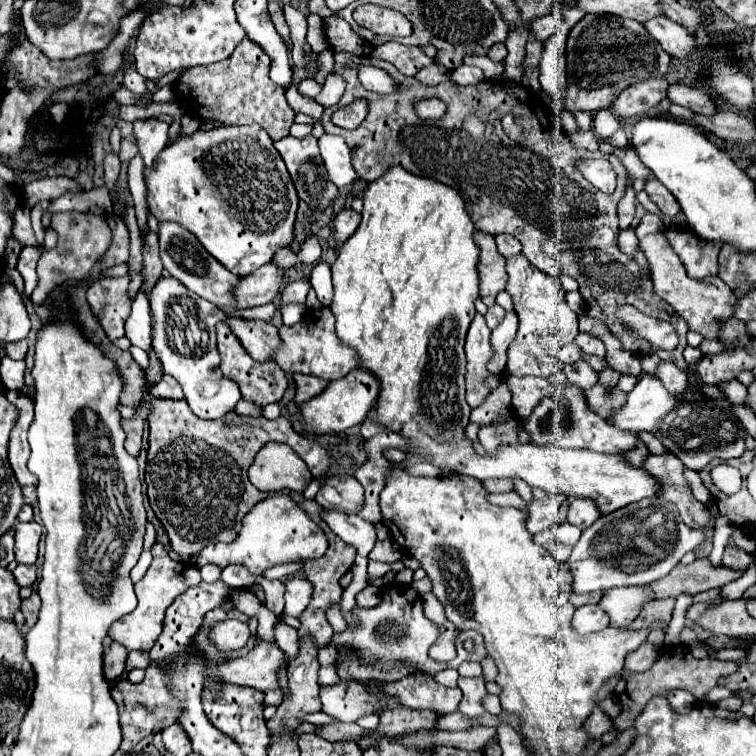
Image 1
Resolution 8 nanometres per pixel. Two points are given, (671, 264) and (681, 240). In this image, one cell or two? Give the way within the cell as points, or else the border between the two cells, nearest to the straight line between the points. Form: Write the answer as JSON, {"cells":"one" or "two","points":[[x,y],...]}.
{"cells":"two","points":[[663,232],[668,242],[673,246],[675,253],[681,258],[687,273],[692,278],[718,276]]}

